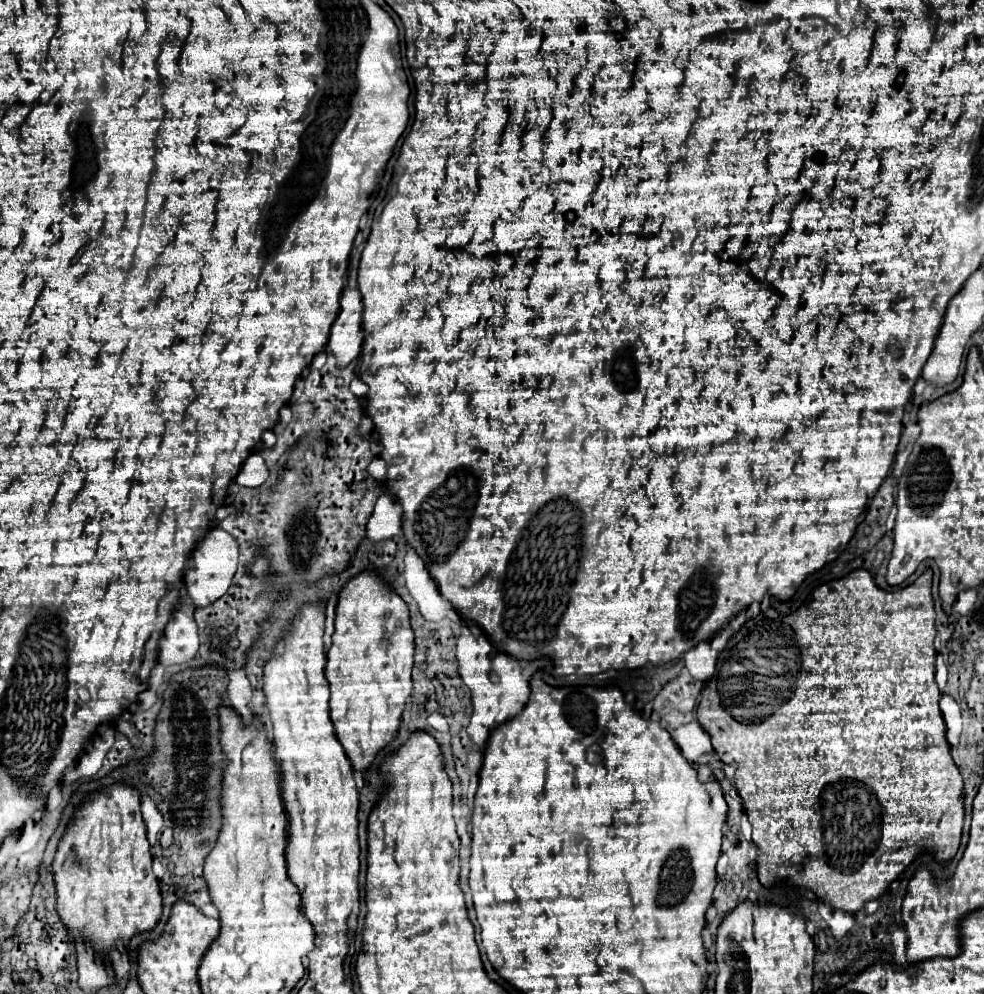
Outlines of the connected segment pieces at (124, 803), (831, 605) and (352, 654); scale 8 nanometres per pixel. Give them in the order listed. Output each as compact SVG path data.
M115 783L107 789L107 793L93 793L77 811L77 819L73 819L59 843L59 849L57 849L57 855L55 855L55 861L53 861L53 875L55 875L55 891L57 891L57 913L67 929L67 937L71 943L75 943L77 939L83 939L83 941L89 941L91 949L99 955L101 963L103 965L111 965L111 951L113 949L119 949L119 941L123 947L129 945L129 941L133 939L133 935L139 935L139 933L145 933L145 931L153 931L157 921L161 919L161 885L151 869L151 845L147 841L147 835L145 835L145 823L141 819L141 797L137 793L137 789L129 787L129 785L123 785L123 783Z
M857 569L857 571L853 571L845 579L837 579L821 584L814 589L805 602L810 603L801 605L795 613L791 613L787 617L781 617L777 611L769 609L767 613L761 613L757 619L747 621L739 629L739 633L727 643L727 649L721 653L719 663L717 663L717 671L715 671L713 679L701 691L701 703L697 707L697 721L709 733L713 749L715 749L717 757L721 759L721 763L727 763L727 765L735 767L735 777L733 777L735 781L733 781L733 785L735 785L739 797L743 799L743 807L745 807L749 823L753 827L753 843L759 849L755 865L757 865L757 877L759 877L761 885L763 887L773 887L777 881L787 879L791 883L791 887L795 887L795 889L813 891L815 897L819 901L823 901L823 903L827 903L831 909L839 909L839 911L857 915L865 907L867 901L879 899L889 889L889 885L903 875L903 871L909 867L909 863L913 863L917 859L919 853L929 853L929 855L935 857L937 863L947 865L955 857L955 853L959 849L959 843L961 843L961 829L963 829L963 779L961 779L961 773L955 769L955 763L953 763L953 757L951 757L951 749L949 749L947 739L945 739L945 721L941 719L941 709L939 709L941 693L939 693L939 687L935 683L935 649L933 649L933 639L935 639L935 609L933 609L933 597L931 597L931 569L927 569L913 585L909 585L905 589L897 589L897 591L881 591L873 583L873 577L871 577L869 571Z
M363 571L361 575L353 577L339 595L333 645L327 653L325 677L331 689L329 711L331 711L335 735L343 745L353 769L361 775L367 773L377 753L383 751L399 731L407 697L413 691L413 683L411 683L413 651L415 651L415 641L413 641L413 629L409 625L407 603L397 593L393 593L379 575L371 571Z

